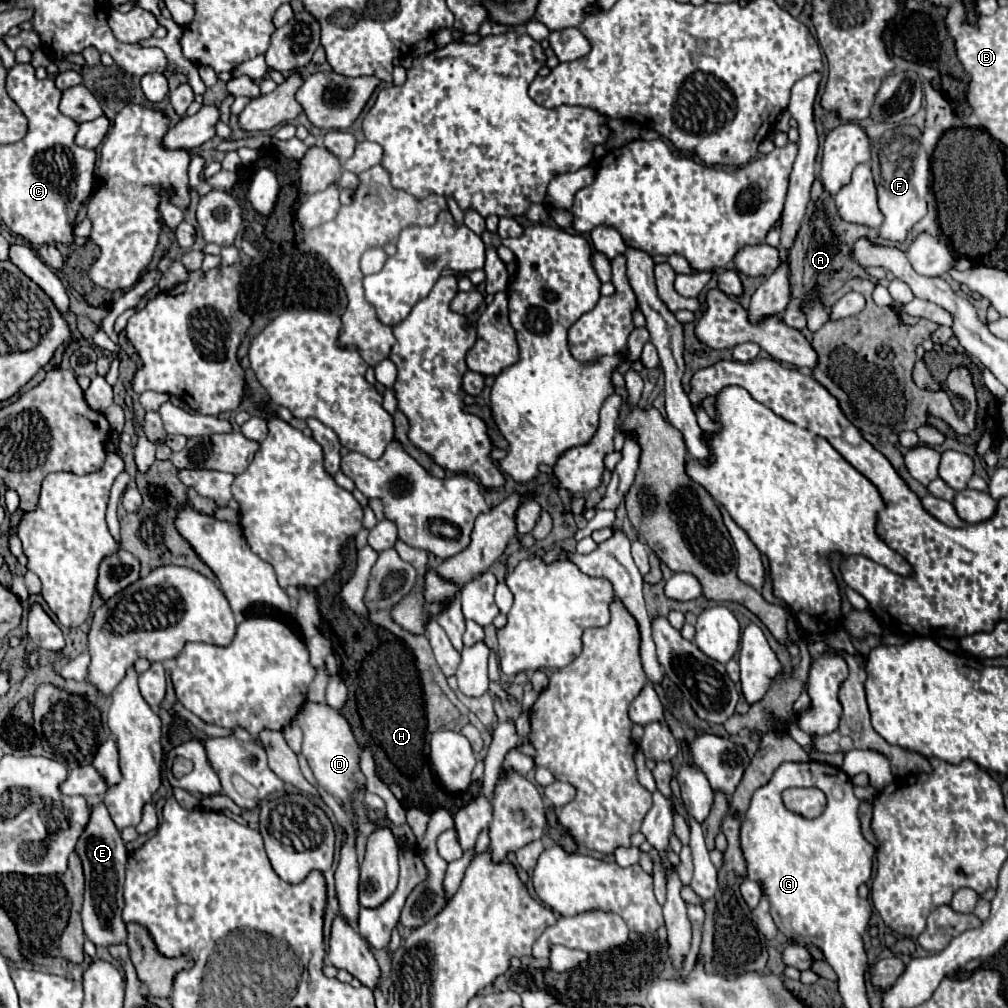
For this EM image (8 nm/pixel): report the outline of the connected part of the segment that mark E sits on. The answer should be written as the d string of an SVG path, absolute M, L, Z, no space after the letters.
M104 802L90 806L90 822L86 830L78 838L76 852L84 866L86 890L84 890L84 906L82 906L82 926L84 934L96 946L110 946L126 942L126 924L122 922L122 886L124 886L124 866L126 866L126 846L120 838L120 830L114 826L108 808Z

